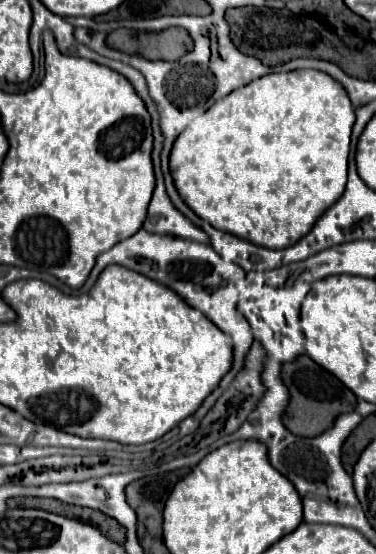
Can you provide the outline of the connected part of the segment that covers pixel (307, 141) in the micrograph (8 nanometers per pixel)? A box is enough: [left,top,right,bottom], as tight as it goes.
[169,70,355,248]

